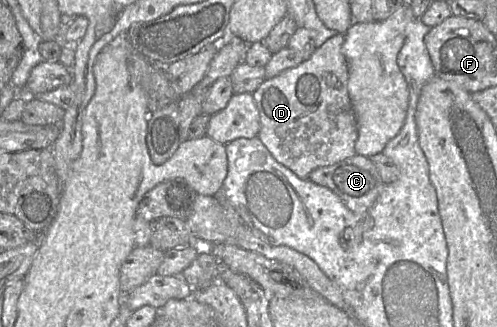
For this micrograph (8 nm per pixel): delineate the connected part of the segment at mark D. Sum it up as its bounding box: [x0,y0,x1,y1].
[252,34,358,179]

